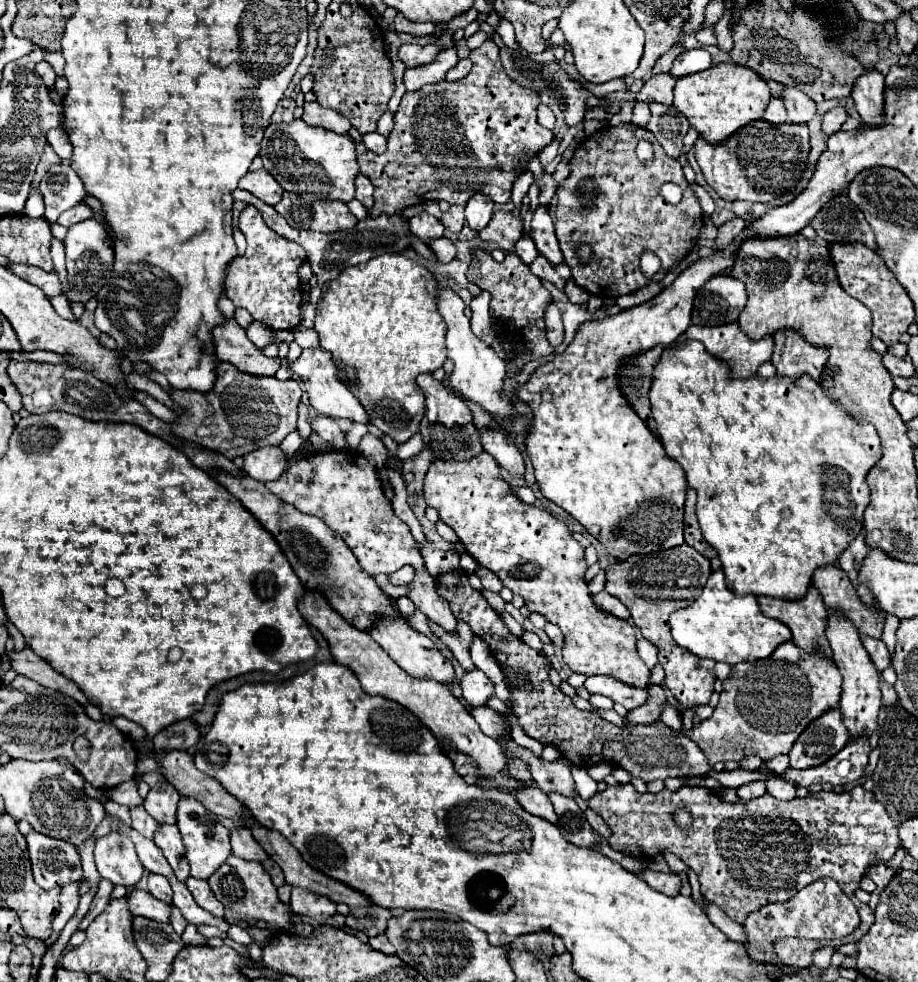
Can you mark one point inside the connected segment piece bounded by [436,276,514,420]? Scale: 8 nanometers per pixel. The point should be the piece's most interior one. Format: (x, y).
(478, 372)

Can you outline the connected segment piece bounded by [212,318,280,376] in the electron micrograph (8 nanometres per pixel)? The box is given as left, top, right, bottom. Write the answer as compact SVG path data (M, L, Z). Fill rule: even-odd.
M226 318L222 324L212 328L212 344L216 358L234 364L242 372L274 376L280 368L278 360L264 356L262 350L248 340L244 328L234 318Z

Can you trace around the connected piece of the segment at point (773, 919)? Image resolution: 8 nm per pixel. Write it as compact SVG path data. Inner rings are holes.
M820 878L812 884L804 886L794 894L794 898L786 902L772 902L762 906L760 910L754 910L746 922L746 934L748 934L748 954L752 960L770 964L780 962L772 950L772 942L776 938L784 936L798 936L798 938L842 938L852 934L860 924L860 916L856 906L850 902L850 898L840 890L840 886L832 878Z

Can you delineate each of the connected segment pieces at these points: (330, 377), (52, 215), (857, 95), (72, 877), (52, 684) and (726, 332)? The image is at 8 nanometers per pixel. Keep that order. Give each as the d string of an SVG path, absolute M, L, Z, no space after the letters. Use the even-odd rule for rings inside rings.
M318 348L316 350L302 350L300 358L296 362L292 362L290 368L304 382L306 392L310 396L310 406L316 408L316 412L320 412L324 416L332 416L332 418L348 418L352 422L370 424L370 418L368 418L364 406L360 406L356 396L336 378L336 366L334 366L332 356L328 352L318 350Z
M72 168L64 170L62 174L48 172L40 182L40 192L46 204L44 216L50 224L54 224L62 212L72 208L86 196L84 184L80 182L78 174Z
M866 68L864 74L856 78L852 98L858 114L866 124L882 124L882 92L884 74L876 68Z
M38 832L28 834L26 842L38 886L48 890L82 878L82 864L76 846Z
M24 648L20 652L10 652L8 656L12 660L12 670L16 670L16 674L28 676L46 688L52 688L66 696L72 696L80 704L88 704L88 700L84 698L84 692L76 686L76 682L72 682L70 678L66 678L64 674L54 670L44 658L34 654L30 648Z
M738 322L734 324L724 324L724 326L690 326L684 334L688 334L688 338L694 338L694 340L700 340L706 350L714 356L718 356L720 360L728 362L728 366L732 368L732 376L734 378L752 378L758 368L768 362L774 354L774 338L772 336L764 336L760 340L752 340L742 328Z

